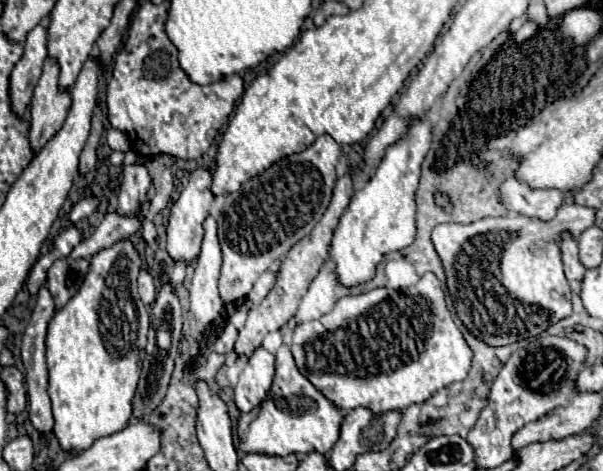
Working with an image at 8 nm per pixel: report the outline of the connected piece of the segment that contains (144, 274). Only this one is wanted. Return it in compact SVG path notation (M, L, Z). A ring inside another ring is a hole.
M141 270L141 274L139 274L139 296L145 302L145 306L151 306L155 302L157 284L149 270Z

